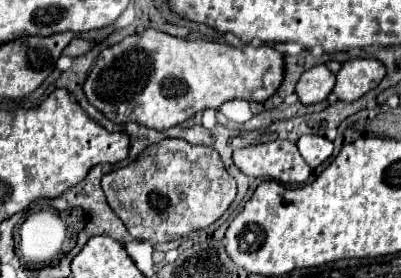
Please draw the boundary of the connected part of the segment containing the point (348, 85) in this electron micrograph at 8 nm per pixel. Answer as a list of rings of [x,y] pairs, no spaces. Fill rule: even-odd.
[[[376,59],[346,61],[342,63],[342,69],[336,73],[336,85],[332,91],[340,101],[352,103],[366,95],[370,89],[374,89],[382,81],[384,73],[384,65]]]

